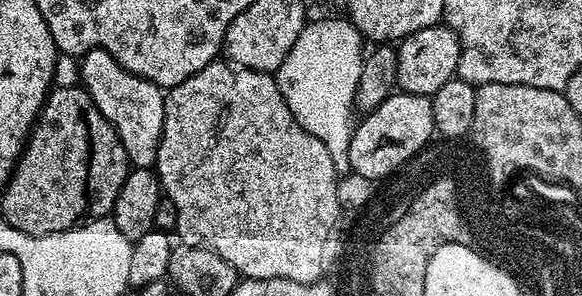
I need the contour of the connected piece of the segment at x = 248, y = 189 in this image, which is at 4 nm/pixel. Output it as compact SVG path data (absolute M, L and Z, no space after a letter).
M216 60L205 68L201 68L201 72L189 76L189 80L170 87L166 91L163 103L165 104L165 124L153 169L159 175L162 193L169 200L173 200L173 205L177 207L177 224L174 233L177 238L179 234L178 241L182 245L197 246L201 250L208 250L221 256L221 260L228 262L234 268L236 275L243 278L279 278L281 272L289 272L297 262L295 260L297 250L293 250L291 254L287 250L289 246L287 240L293 242L293 248L295 248L295 242L299 240L307 244L305 248L323 250L323 246L317 246L317 242L321 242L319 238L329 238L331 232L325 232L321 230L321 226L315 226L315 224L311 226L311 222L315 222L315 216L305 216L305 194L341 194L340 175L335 169L333 156L329 156L329 148L325 148L325 144L321 144L317 136L309 136L309 132L305 132L305 128L297 124L293 112L289 112L289 104L285 104L285 96L281 96L281 88L274 73L245 70L234 64L228 64L226 61Z

